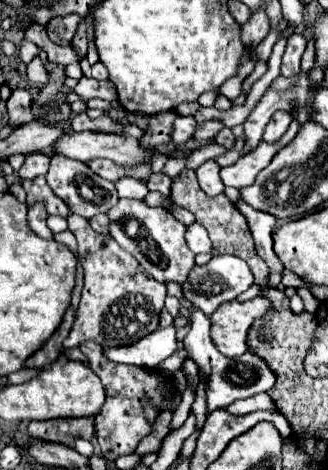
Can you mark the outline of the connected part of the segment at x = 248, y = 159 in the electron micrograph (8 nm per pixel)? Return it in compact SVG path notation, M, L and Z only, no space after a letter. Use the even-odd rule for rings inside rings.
M292 118L291 123L285 136L277 142L277 144L265 144L261 142L253 152L243 154L233 166L221 168L221 180L225 186L233 186L233 188L245 188L249 184L253 184L253 180L257 178L257 174L271 162L271 158L275 156L277 150L281 150L285 144L289 144L296 136L299 130L299 122L297 118Z

